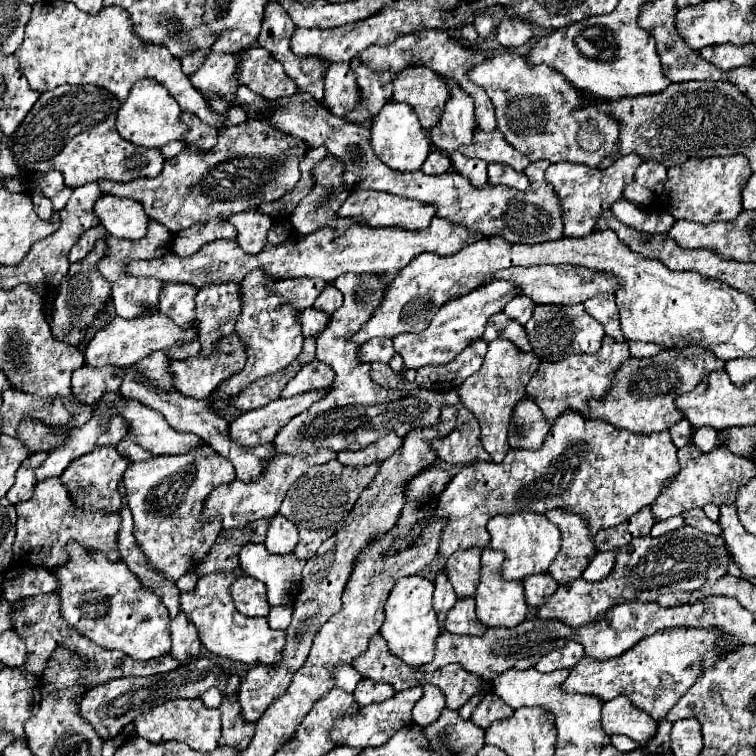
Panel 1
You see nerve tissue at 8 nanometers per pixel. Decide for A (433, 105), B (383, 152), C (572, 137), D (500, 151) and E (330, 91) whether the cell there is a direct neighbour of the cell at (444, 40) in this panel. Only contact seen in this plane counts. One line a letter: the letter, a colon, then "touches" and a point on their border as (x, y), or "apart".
A: touches (415, 65)
B: touches (383, 104)
C: touches (483, 89)
D: touches (486, 131)
E: touches (356, 86)

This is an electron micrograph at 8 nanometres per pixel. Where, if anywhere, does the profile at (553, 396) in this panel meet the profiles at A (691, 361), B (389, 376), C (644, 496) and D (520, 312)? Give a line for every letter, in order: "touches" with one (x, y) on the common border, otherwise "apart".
A: touches (608, 389)
B: apart
C: touches (567, 410)
D: apart

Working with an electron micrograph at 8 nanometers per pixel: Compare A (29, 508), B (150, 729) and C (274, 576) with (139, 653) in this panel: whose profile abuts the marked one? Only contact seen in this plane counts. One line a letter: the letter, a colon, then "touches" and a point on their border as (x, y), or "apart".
A: touches (83, 547)
B: apart
C: apart

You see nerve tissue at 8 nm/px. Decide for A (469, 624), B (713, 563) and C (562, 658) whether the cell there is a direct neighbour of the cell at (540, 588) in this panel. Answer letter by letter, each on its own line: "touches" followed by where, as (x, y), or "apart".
A: apart
B: touches (548, 597)
C: apart

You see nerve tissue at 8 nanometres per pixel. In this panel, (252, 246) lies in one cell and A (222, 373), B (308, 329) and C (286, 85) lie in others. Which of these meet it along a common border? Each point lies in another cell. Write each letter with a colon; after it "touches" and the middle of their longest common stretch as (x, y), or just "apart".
A: apart
B: apart
C: apart

